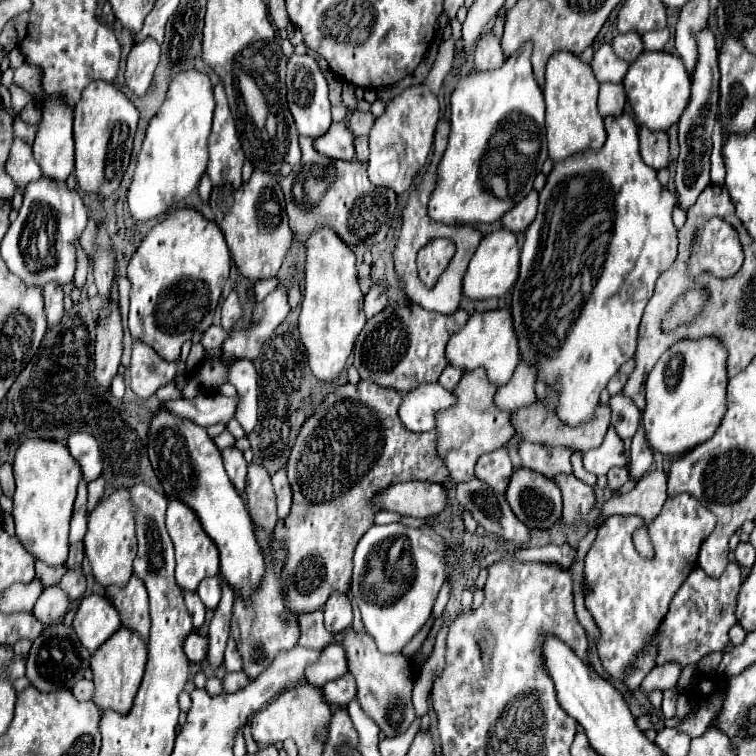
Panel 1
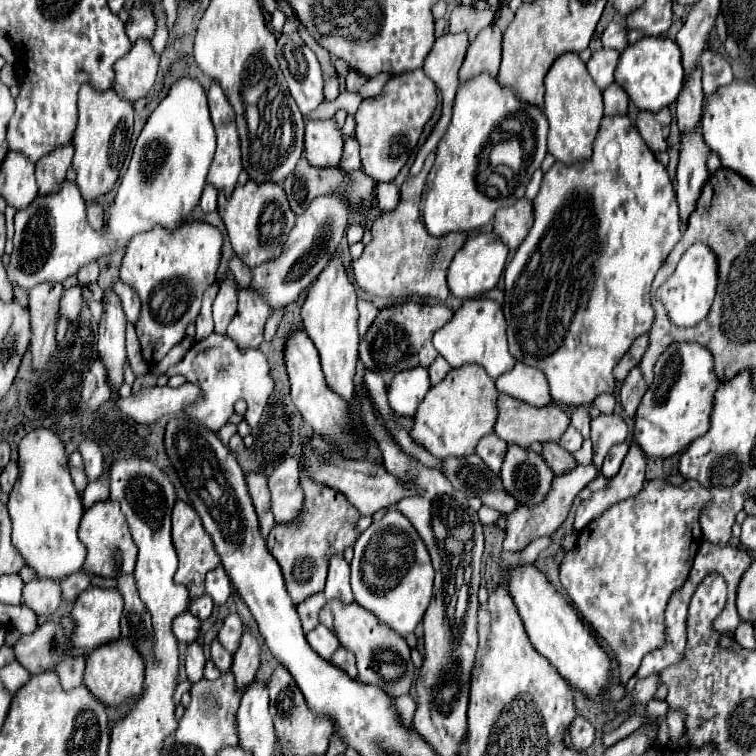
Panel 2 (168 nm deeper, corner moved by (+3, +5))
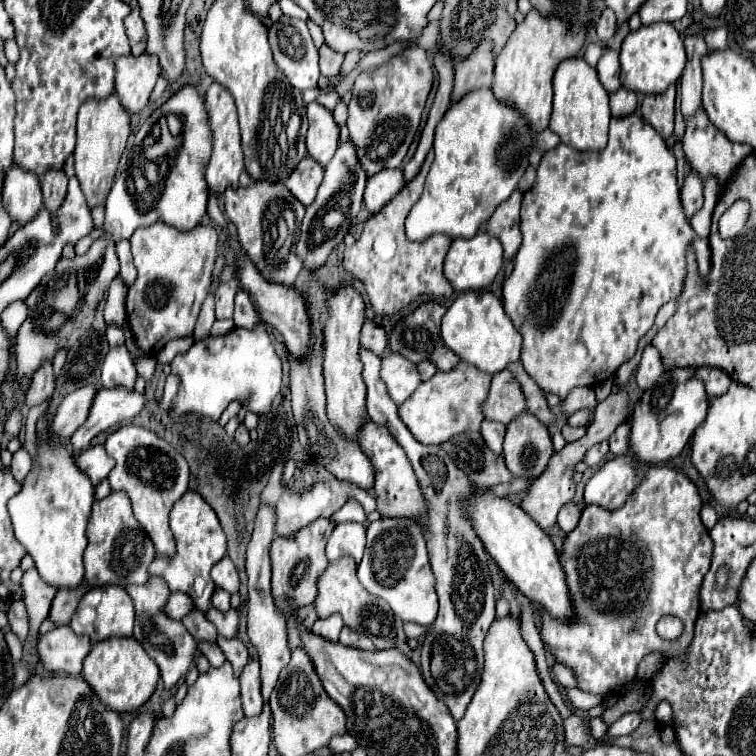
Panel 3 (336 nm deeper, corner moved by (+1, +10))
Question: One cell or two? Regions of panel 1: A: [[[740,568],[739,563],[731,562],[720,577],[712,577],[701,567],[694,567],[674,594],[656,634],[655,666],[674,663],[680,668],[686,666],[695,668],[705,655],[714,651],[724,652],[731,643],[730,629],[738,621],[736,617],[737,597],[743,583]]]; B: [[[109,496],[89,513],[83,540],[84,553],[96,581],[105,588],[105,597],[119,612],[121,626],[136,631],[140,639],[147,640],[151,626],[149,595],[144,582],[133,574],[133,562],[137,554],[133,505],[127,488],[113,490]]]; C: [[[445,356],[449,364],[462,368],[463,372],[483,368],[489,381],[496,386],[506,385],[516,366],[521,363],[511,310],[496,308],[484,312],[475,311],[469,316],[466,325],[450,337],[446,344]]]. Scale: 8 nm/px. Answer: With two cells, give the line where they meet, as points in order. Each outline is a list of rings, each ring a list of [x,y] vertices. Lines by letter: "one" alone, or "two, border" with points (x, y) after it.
A: one
B: two, border (132, 573), (122, 586), (112, 584), (104, 587)
C: one

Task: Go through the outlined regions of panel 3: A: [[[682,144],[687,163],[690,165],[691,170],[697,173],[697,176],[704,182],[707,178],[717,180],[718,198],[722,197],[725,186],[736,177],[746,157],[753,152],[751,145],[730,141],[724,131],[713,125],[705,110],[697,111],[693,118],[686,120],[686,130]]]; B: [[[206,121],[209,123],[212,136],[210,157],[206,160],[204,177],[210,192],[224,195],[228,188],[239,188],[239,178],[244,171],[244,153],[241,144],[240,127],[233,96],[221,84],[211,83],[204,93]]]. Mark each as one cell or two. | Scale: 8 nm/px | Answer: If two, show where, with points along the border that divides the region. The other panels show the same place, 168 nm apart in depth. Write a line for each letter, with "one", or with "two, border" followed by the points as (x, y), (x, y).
A: one
B: one

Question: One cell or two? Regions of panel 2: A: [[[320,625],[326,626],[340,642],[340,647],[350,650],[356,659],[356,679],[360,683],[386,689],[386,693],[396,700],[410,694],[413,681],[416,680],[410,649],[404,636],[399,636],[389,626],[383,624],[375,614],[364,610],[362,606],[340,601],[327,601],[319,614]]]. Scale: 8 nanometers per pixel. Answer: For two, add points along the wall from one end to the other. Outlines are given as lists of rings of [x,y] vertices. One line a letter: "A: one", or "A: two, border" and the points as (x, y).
A: one

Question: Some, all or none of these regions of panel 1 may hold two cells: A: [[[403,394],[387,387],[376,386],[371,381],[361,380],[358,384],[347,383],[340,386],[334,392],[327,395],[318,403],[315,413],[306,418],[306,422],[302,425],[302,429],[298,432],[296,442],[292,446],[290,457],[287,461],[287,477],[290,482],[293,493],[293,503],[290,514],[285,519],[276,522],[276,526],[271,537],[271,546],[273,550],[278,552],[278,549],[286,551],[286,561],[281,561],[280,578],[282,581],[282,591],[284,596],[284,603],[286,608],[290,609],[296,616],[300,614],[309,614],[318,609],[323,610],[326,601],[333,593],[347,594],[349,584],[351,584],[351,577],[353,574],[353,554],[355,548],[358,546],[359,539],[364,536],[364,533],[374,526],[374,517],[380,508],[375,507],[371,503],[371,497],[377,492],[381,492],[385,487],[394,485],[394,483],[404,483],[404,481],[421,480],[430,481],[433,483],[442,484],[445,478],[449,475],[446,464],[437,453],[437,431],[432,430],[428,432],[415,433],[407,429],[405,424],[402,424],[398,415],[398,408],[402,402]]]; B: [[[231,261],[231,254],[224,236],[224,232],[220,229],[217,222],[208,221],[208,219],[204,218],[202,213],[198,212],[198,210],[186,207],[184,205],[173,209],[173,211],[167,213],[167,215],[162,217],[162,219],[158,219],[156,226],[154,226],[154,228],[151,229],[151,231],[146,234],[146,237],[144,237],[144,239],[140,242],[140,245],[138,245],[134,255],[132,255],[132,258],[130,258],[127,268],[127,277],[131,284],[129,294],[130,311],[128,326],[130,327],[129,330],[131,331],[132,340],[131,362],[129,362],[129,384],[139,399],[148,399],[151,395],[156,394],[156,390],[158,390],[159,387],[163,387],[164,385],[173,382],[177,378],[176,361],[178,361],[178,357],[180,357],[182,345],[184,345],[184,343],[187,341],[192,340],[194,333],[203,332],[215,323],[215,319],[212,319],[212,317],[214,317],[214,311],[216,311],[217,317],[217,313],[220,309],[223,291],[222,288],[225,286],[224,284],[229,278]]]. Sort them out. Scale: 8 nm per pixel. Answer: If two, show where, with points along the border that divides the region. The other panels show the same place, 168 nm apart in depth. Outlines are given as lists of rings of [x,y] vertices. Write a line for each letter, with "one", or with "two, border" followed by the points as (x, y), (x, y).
A: one
B: two, border (131, 338), (138, 337), (167, 361), (175, 362)

